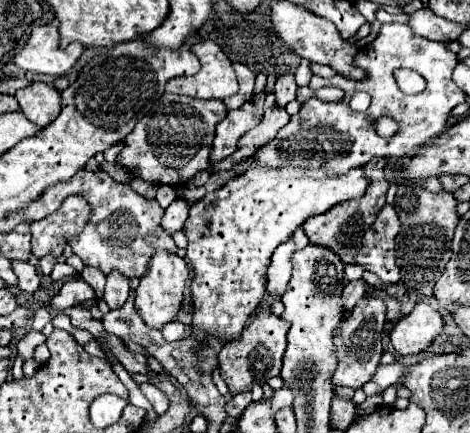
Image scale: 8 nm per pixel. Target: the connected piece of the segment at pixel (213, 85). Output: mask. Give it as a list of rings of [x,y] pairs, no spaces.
[[[200,40],[192,44],[192,52],[198,56],[202,68],[194,76],[178,76],[168,80],[166,92],[184,94],[202,100],[224,100],[238,92],[236,72],[228,56],[212,40]]]

